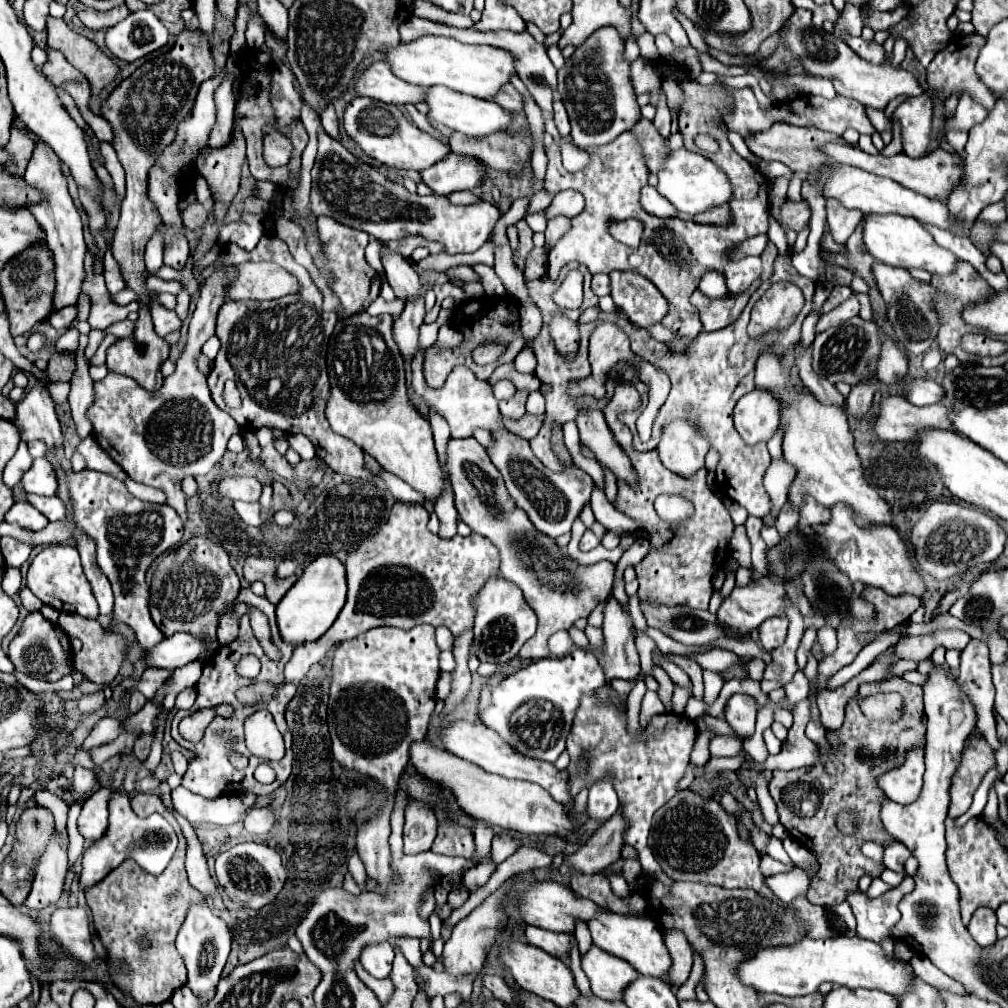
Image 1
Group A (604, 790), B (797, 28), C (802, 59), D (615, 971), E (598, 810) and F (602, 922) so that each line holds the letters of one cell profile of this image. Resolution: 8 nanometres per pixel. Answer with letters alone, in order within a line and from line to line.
A E
B C
D
F

